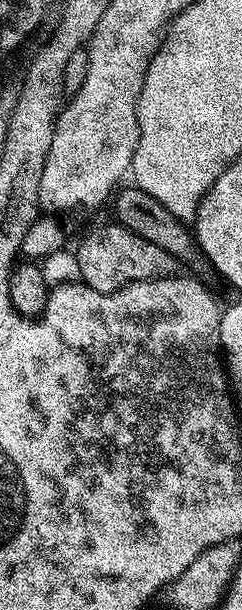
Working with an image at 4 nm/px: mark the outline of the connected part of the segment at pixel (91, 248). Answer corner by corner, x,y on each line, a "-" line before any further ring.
118,223
95,229
74,250
79,267
79,281
93,287
93,291
112,293
134,281
152,281
154,277
173,277
180,272
180,258
141,239
141,235
129,232

